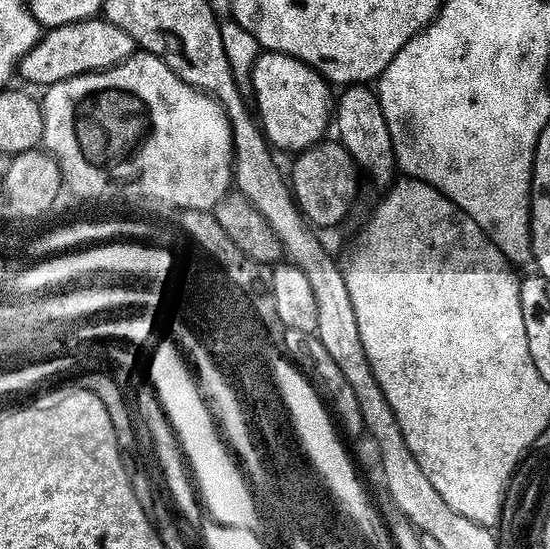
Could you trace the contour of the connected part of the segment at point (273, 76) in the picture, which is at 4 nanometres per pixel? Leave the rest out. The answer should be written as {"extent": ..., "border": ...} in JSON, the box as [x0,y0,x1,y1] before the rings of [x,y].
{"extent":[252,50,332,153],"border":[[[263,50],[252,69],[252,85],[256,118],[267,140],[279,152],[297,153],[323,142],[322,134],[332,127],[332,87],[319,71],[291,55]]]}

